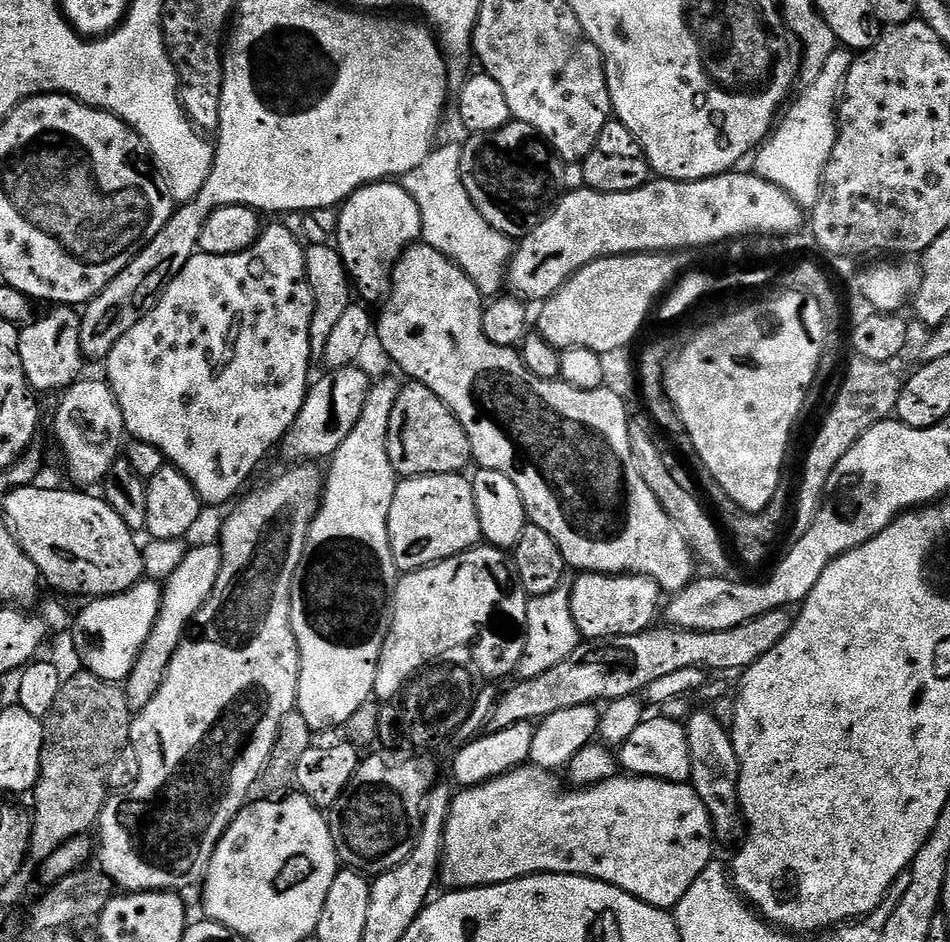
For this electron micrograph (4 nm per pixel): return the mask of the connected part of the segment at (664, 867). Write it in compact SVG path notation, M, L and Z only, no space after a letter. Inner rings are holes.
M521 766L513 772L502 774L498 778L488 780L485 784L476 784L472 788L457 791L452 798L452 805L448 808L448 821L444 827L444 852L440 856L440 871L438 880L448 890L462 888L485 888L491 884L501 884L517 880L523 876L540 876L543 872L554 874L566 874L567 876L589 876L591 880L601 880L620 888L636 896L642 902L646 902L655 908L665 910L675 909L677 902L694 886L694 878L706 870L708 864L713 863L712 848L714 849L714 837L712 835L712 819L698 794L692 789L691 783L675 784L665 780L655 780L649 776L634 776L631 774L617 774L608 780L595 784L592 788L576 788L569 790L562 783L555 771L535 766Z

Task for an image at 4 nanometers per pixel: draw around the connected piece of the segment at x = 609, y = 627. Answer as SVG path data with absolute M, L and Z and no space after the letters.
M580 572L577 577L572 580L570 610L584 640L629 636L653 627L652 619L662 608L662 589L650 577L606 572Z

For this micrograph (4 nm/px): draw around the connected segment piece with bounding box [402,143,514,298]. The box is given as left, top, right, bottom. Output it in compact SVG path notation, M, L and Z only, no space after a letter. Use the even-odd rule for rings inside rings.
M444 144L433 147L431 154L422 162L422 166L414 166L402 178L402 183L410 198L418 202L418 210L422 214L423 243L438 250L446 258L450 258L478 286L480 295L495 298L501 295L508 279L508 266L512 263L514 251L513 237L504 236L474 206L470 194L466 194L466 186L462 182L462 147L457 144Z

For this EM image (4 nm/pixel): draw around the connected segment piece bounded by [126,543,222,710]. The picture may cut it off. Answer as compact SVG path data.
M219 543L208 546L189 547L178 568L163 581L160 593L160 612L157 614L154 628L146 646L138 654L134 662L134 670L126 681L128 705L139 710L158 694L158 686L162 686L166 670L170 666L170 658L174 658L174 650L178 650L180 639L186 634L192 619L202 610L202 606L210 598L214 590L214 582L218 582L218 570L222 566L222 554Z

